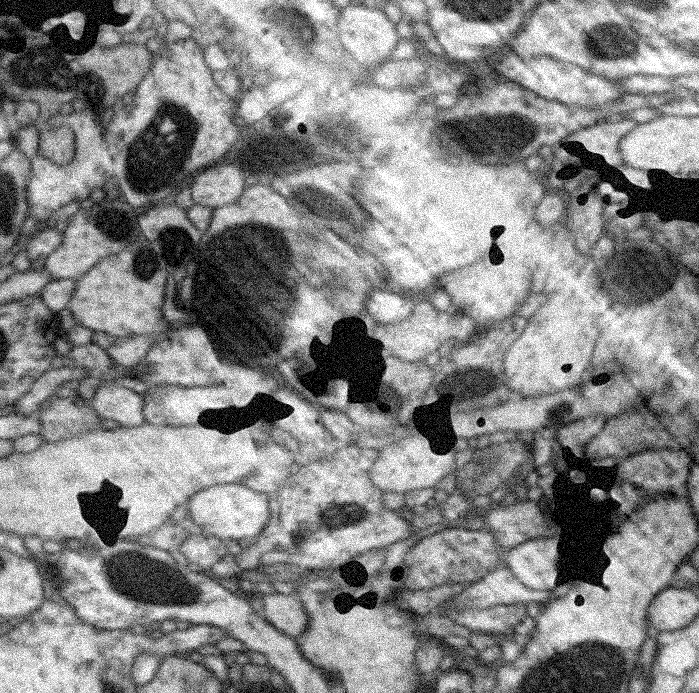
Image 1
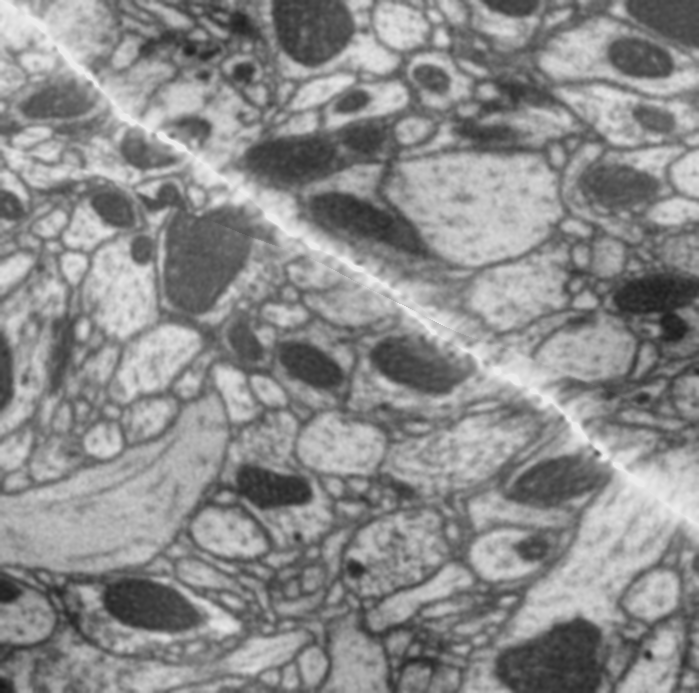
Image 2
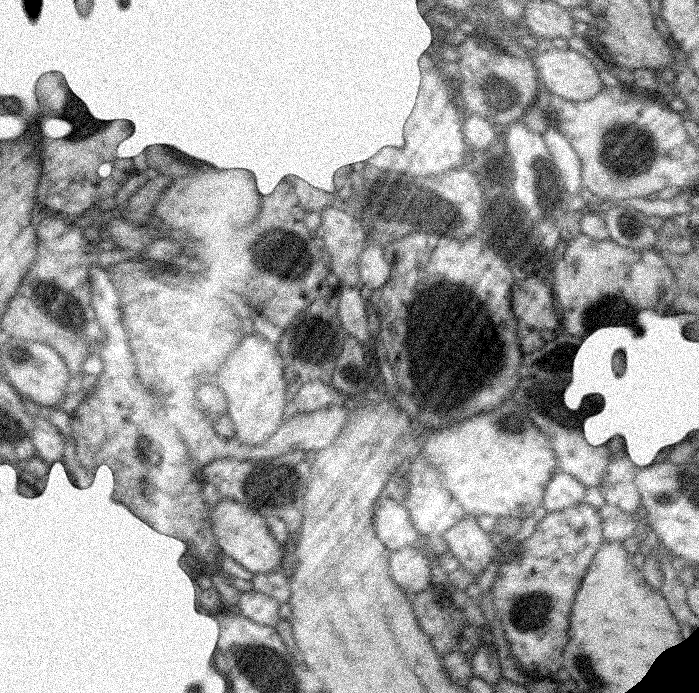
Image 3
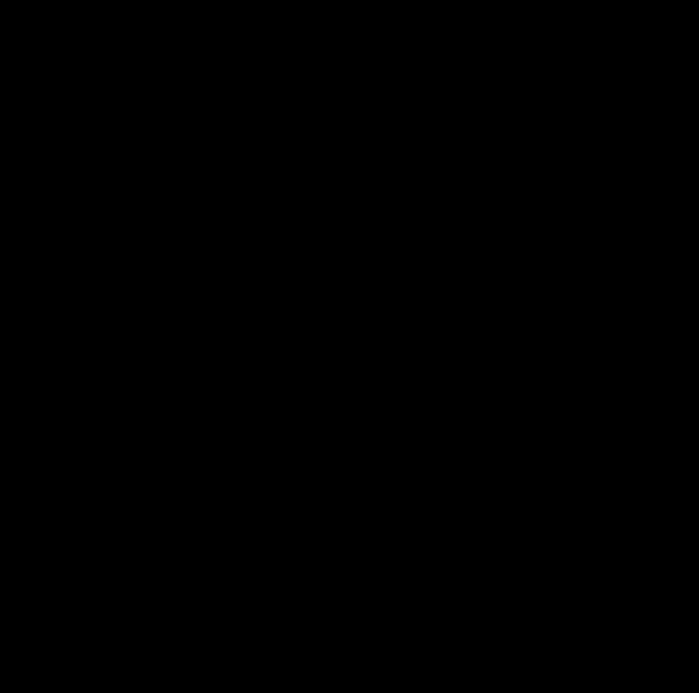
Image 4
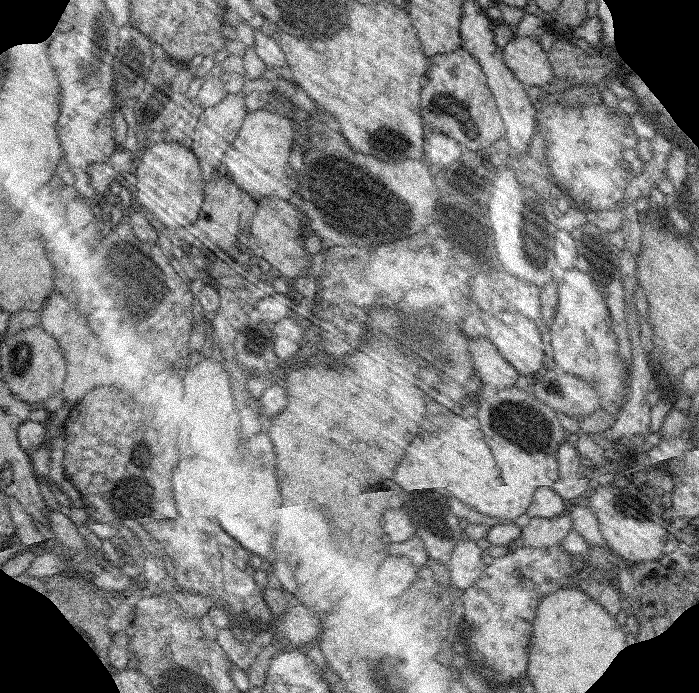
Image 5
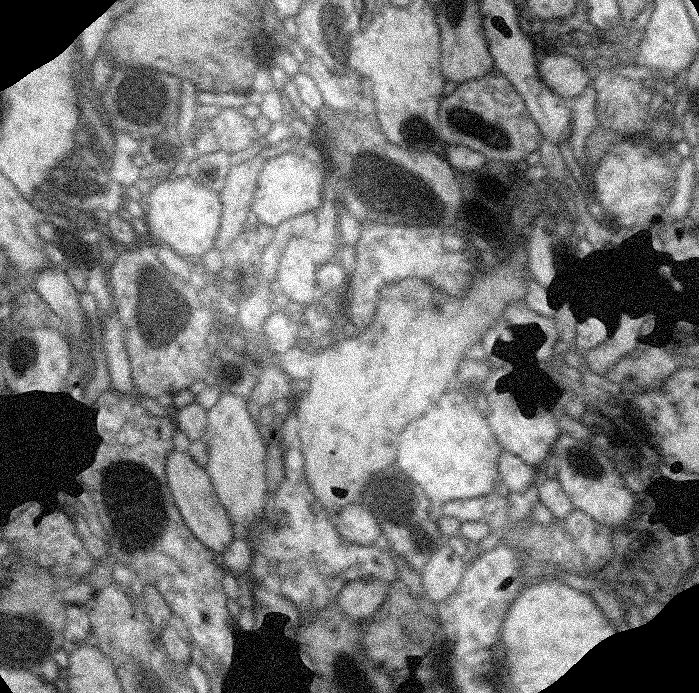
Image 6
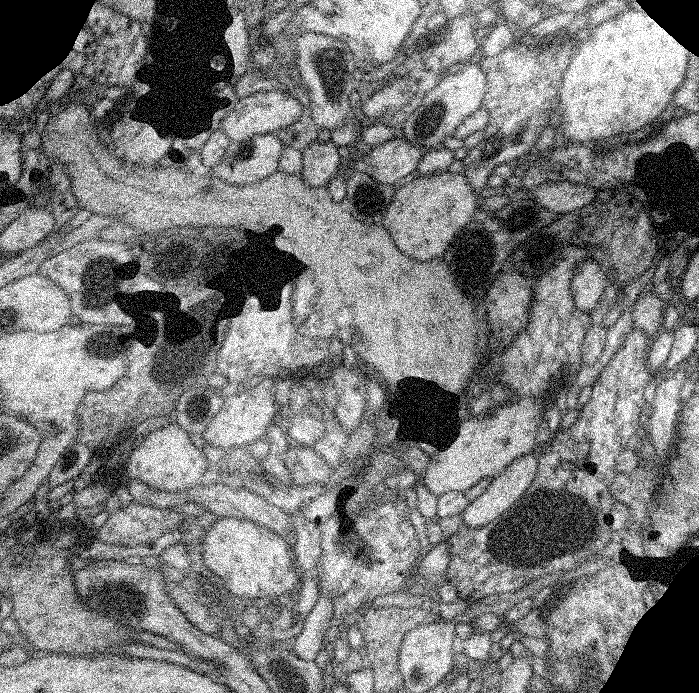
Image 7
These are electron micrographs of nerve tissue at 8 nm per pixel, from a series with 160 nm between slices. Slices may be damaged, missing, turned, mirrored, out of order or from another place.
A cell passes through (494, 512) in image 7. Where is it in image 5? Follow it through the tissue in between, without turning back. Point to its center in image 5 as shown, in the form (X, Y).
(203, 505)

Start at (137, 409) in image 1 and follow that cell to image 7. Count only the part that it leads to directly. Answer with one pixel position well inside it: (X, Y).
(589, 286)

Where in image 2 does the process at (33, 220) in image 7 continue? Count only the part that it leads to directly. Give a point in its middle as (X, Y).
(402, 28)

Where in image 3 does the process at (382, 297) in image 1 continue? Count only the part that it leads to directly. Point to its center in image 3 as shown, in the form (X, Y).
(373, 269)

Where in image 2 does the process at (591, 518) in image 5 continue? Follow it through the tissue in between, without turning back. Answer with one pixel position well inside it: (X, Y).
(48, 228)

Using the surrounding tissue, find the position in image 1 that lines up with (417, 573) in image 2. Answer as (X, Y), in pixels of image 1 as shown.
(463, 582)

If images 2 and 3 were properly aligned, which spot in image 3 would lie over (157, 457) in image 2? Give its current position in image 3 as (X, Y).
(356, 539)

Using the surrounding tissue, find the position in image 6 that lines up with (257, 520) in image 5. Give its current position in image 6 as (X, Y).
(222, 536)

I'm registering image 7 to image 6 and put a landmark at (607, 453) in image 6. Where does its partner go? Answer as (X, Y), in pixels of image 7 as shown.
(424, 84)

